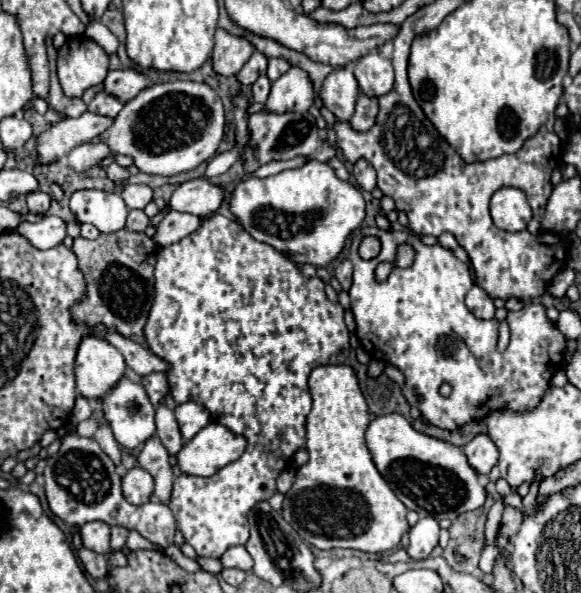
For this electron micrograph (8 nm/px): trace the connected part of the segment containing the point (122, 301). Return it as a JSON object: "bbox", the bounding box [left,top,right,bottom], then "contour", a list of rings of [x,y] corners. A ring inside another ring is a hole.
{"bbox":[72,229,158,337],"contour":[[[120,229],[116,233],[100,233],[100,237],[94,241],[76,237],[72,253],[78,259],[80,273],[84,273],[84,283],[86,283],[86,295],[80,301],[76,301],[76,305],[72,305],[72,321],[76,321],[76,325],[92,325],[92,327],[104,325],[108,331],[122,333],[124,337],[140,335],[146,325],[148,311],[154,299],[154,263],[158,253],[156,243],[144,233],[132,233]]]}

